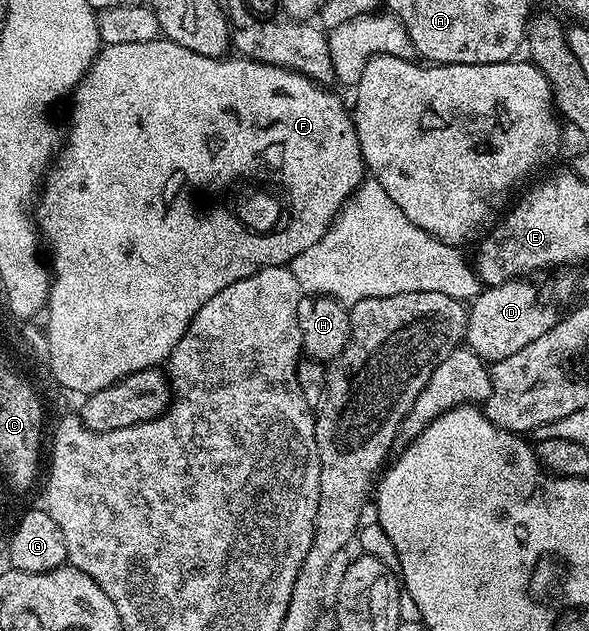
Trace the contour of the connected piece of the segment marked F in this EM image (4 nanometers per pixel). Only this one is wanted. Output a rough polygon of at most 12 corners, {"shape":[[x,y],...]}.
{"shape":[[103,45],[33,215],[45,358],[154,368],[365,178],[326,86]]}

